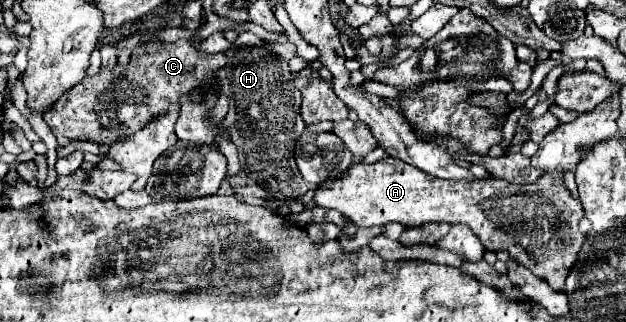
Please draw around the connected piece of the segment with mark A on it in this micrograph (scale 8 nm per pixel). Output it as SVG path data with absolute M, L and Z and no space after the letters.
M382 158L376 164L356 164L350 166L344 176L338 180L326 182L324 188L320 188L314 194L314 202L322 208L338 210L342 216L352 220L358 228L372 228L372 226L384 226L388 222L398 222L406 228L422 226L426 222L448 222L448 224L466 224L482 242L484 250L490 252L508 252L510 258L516 264L522 264L532 270L538 278L546 280L552 290L566 292L566 278L570 270L576 266L580 258L582 244L586 240L586 234L578 230L578 222L584 216L582 202L574 198L562 178L562 172L552 172L540 176L532 184L510 184L506 180L472 180L472 182L454 182L454 180L438 180L420 168L414 168L398 158Z

